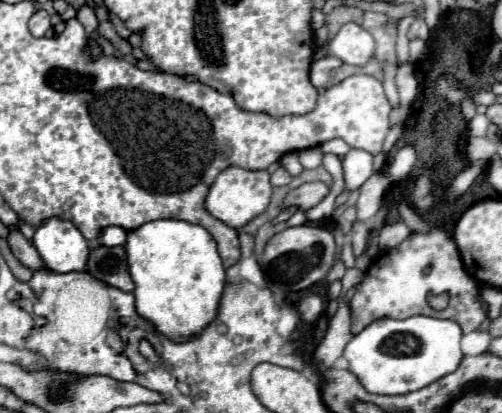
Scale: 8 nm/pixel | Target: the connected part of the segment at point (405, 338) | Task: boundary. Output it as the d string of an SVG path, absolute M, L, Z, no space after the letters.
M412 316L406 320L382 318L372 322L344 348L344 358L348 360L348 372L352 372L358 382L370 394L408 394L420 390L434 380L454 372L464 354L460 352L462 330L456 320L440 320L430 316Z

